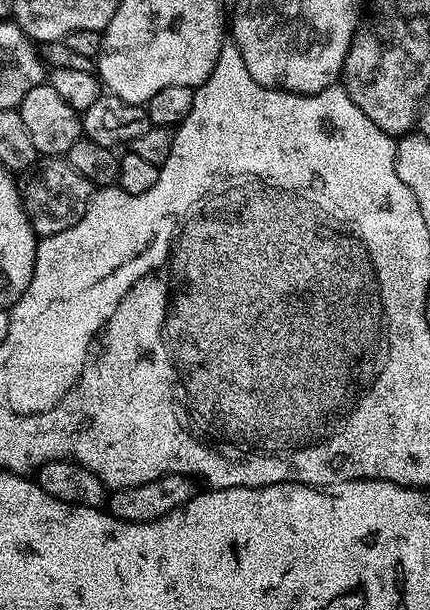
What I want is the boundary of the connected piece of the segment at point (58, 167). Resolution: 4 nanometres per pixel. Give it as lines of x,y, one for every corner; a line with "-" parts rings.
40,156
31,166
27,177
21,181
23,209
31,224
31,230
40,238
57,235
73,227
85,215
91,202
93,187
63,157

